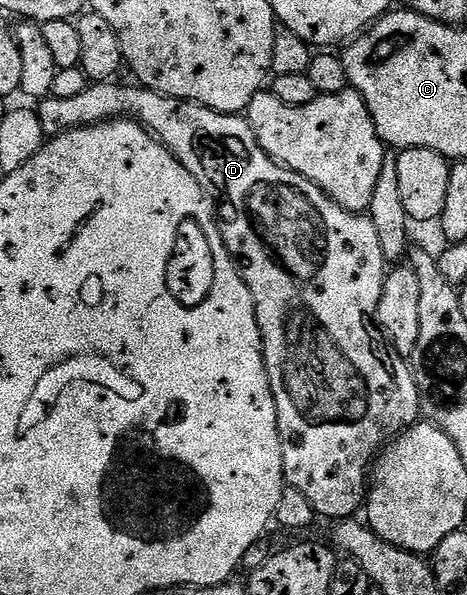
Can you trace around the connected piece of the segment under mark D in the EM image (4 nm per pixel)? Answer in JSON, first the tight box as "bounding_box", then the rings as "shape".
{"bounding_box":[38,82,422,522],"shape":[[[92,82],[89,83],[86,90],[82,90],[82,94],[78,94],[74,98],[58,98],[51,95],[39,101],[38,111],[45,137],[61,136],[62,133],[75,128],[104,124],[108,120],[121,118],[135,120],[136,123],[144,125],[156,139],[162,141],[172,151],[172,156],[178,158],[178,162],[182,162],[182,166],[186,166],[186,170],[190,170],[190,174],[194,174],[197,182],[205,190],[210,190],[211,195],[219,201],[218,219],[224,245],[227,246],[228,253],[238,265],[240,274],[254,298],[256,321],[260,327],[260,338],[264,350],[264,365],[268,371],[268,381],[272,387],[278,414],[278,434],[282,442],[282,462],[284,463],[284,479],[287,487],[298,490],[298,494],[304,495],[306,502],[310,502],[310,506],[316,511],[317,517],[325,516],[326,519],[332,520],[331,522],[343,522],[355,517],[356,511],[359,508],[361,511],[362,505],[365,503],[366,489],[370,484],[370,465],[377,459],[378,453],[389,441],[421,419],[420,399],[422,399],[422,393],[419,386],[416,385],[416,378],[412,375],[409,361],[392,349],[376,319],[376,311],[384,289],[386,261],[382,245],[378,242],[378,233],[374,231],[374,222],[366,214],[351,212],[338,206],[338,202],[330,199],[317,184],[302,178],[302,174],[298,174],[294,170],[284,168],[274,158],[266,155],[254,130],[248,125],[247,119],[243,115],[215,112],[209,108],[201,108],[198,104],[189,104],[187,100],[175,100],[169,96],[163,96],[161,92],[150,92],[143,86],[131,88],[128,84],[116,83]]]}

